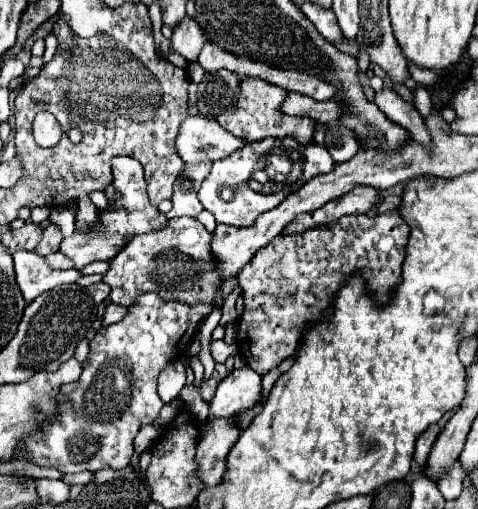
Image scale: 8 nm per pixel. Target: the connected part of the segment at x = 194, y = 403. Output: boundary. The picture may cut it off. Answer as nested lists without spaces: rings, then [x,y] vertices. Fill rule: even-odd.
[[[185,385],[179,396],[184,400],[187,409],[194,414],[198,420],[204,422],[209,412],[209,404],[202,398],[200,392],[194,385]]]

